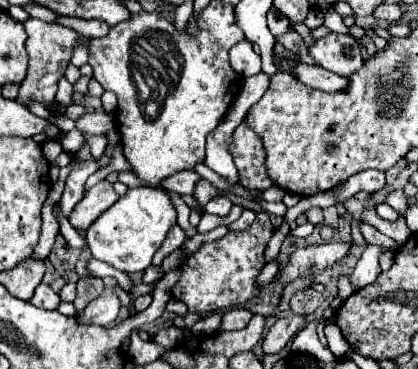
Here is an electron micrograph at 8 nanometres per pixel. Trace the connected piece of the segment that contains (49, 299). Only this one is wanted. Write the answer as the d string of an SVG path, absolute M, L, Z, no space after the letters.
M40 284L30 300L34 306L40 306L40 308L46 308L46 310L56 310L58 304L60 304L60 296L48 286L48 284Z

